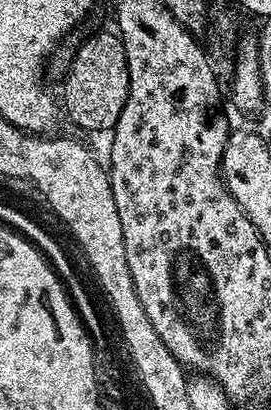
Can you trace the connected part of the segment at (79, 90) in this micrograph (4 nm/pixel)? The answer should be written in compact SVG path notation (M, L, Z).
M93 34L81 46L73 75L65 82L65 110L77 126L85 130L112 131L127 104L129 73L127 56L120 37L113 34Z

